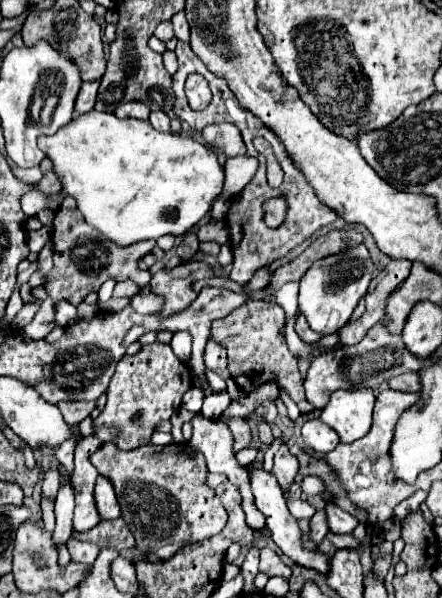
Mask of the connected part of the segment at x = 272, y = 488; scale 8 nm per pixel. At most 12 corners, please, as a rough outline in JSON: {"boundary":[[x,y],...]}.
{"boundary":[[264,468],[250,470],[256,508],[272,540],[306,568],[328,572],[328,556],[306,552],[282,488]]}

